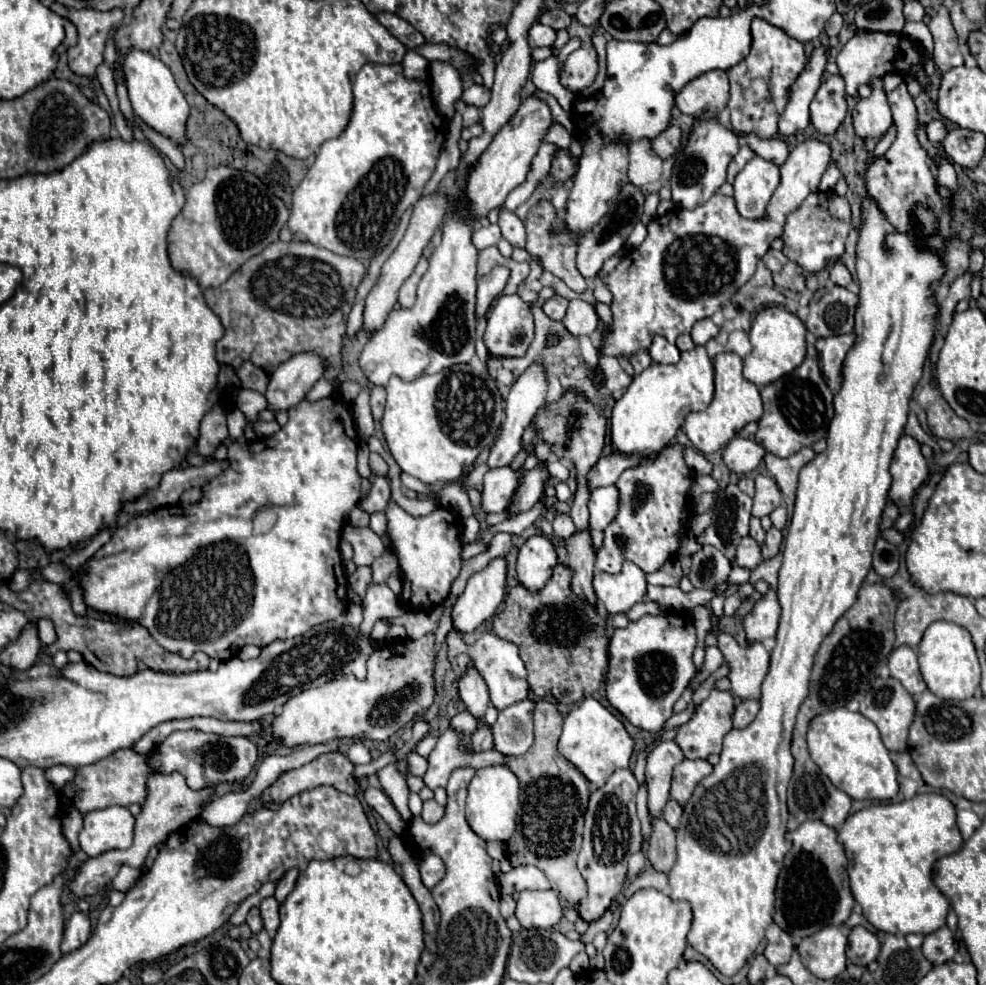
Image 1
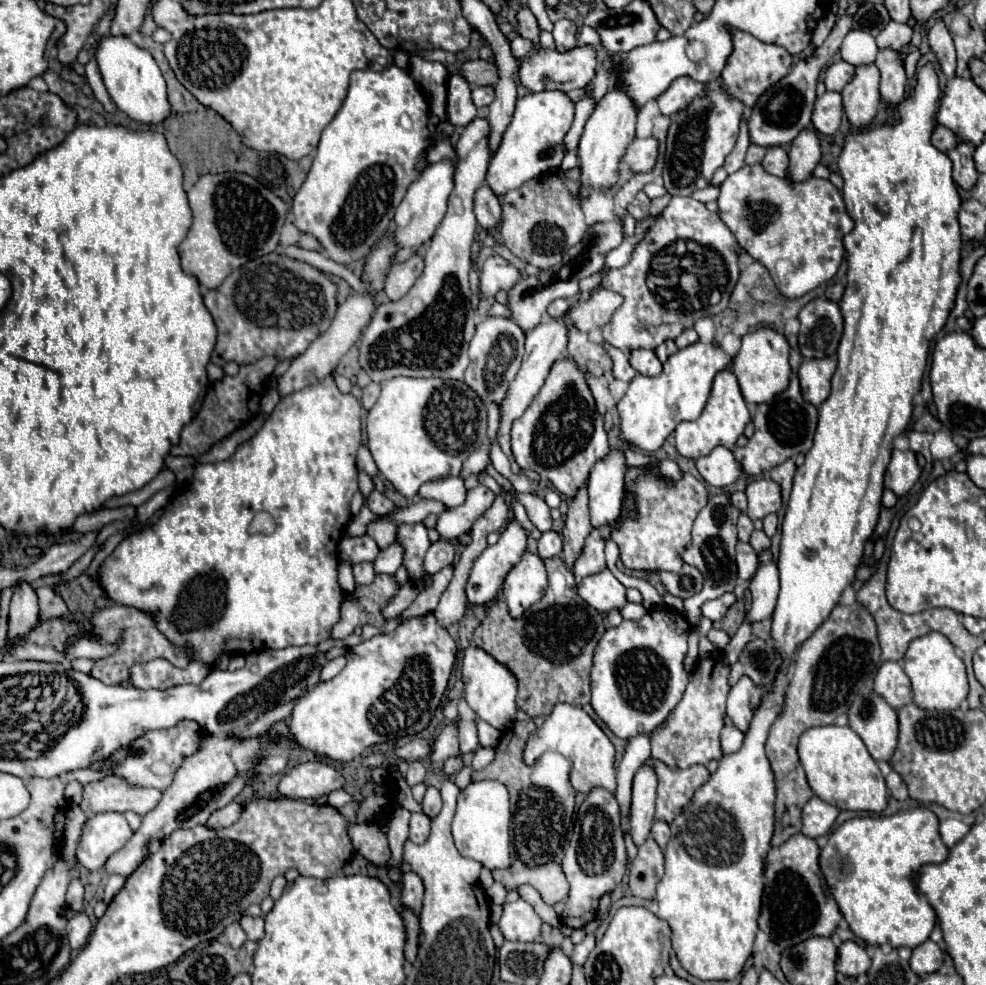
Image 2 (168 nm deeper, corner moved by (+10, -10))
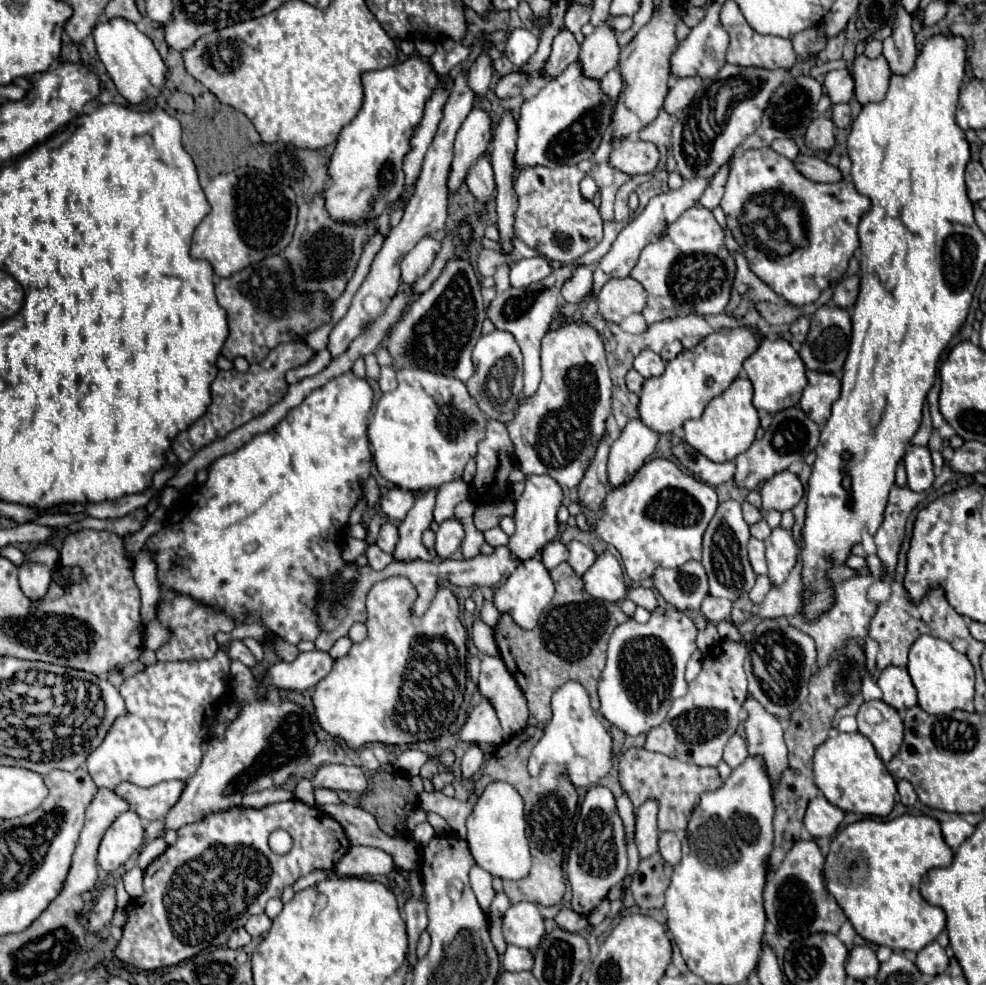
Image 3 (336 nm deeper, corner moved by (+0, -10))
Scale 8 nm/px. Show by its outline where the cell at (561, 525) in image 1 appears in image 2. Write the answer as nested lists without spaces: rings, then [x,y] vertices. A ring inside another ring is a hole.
[[[549,530],[549,532],[541,534],[541,538],[539,538],[539,556],[543,560],[549,558],[549,556],[559,556],[561,548],[563,548],[563,540],[557,532]]]

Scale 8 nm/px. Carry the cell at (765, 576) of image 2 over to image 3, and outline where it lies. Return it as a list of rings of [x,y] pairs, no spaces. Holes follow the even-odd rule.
[[[781,526],[771,530],[771,536],[765,540],[767,546],[767,564],[769,564],[769,578],[773,584],[785,582],[791,568],[799,558],[799,546],[791,534]]]

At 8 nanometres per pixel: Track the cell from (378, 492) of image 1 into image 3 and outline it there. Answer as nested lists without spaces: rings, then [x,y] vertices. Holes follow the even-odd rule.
[[[391,488],[387,494],[381,496],[381,508],[383,512],[393,518],[393,520],[403,520],[407,516],[407,512],[413,508],[415,504],[415,494],[411,490],[403,490],[403,488]]]

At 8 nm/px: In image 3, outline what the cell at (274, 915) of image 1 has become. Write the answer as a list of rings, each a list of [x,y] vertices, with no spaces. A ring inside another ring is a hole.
[[[259,914],[259,916],[251,916],[251,920],[247,920],[245,924],[245,930],[253,936],[253,938],[259,938],[259,936],[265,936],[271,928],[271,920],[265,916],[265,914]]]

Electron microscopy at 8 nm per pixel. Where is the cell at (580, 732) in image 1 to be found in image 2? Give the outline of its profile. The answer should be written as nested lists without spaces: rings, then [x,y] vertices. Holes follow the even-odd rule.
[[[555,704],[543,726],[527,740],[523,760],[533,766],[545,752],[559,752],[571,762],[571,786],[577,792],[589,794],[593,788],[605,788],[609,792],[615,790],[615,746],[583,708]]]

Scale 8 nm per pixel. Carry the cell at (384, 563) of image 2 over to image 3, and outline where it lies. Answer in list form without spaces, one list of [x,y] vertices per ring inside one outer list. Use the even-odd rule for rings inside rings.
[[[437,486],[421,490],[415,506],[409,510],[407,518],[399,524],[399,544],[393,552],[397,560],[431,560],[427,548],[421,542],[423,530],[429,528],[433,520],[433,508],[435,508],[435,496],[437,496]]]

